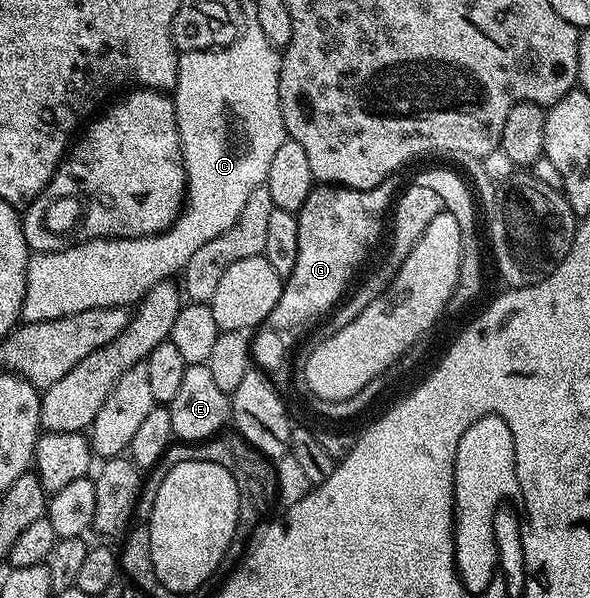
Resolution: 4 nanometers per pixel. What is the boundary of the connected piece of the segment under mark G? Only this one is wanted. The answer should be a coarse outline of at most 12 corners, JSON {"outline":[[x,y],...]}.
{"outline":[[394,176],[319,183],[299,208],[295,277],[251,337],[286,390],[294,345],[344,300],[363,241],[384,232]]}

